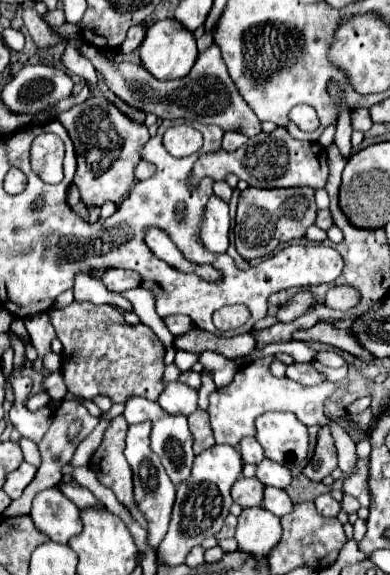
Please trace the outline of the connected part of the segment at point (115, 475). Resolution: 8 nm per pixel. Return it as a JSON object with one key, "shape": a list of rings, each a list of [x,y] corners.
{"shape":[[[115,417],[109,423],[101,445],[97,447],[97,451],[93,453],[93,457],[89,461],[89,467],[91,467],[91,471],[97,473],[97,479],[105,487],[109,487],[123,505],[127,505],[127,509],[131,511],[135,521],[145,527],[145,519],[143,519],[143,515],[139,515],[139,509],[135,507],[135,501],[133,501],[131,467],[123,455],[127,427],[129,425],[123,417]]]}

